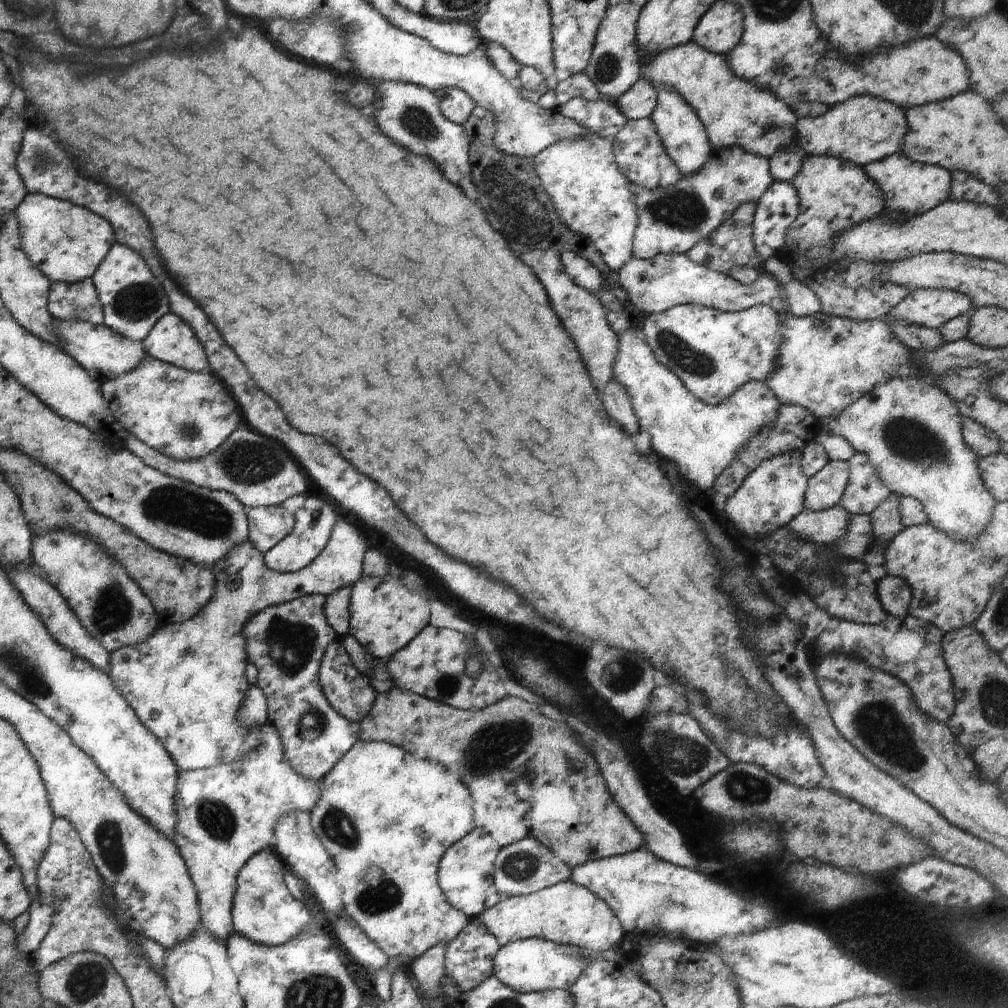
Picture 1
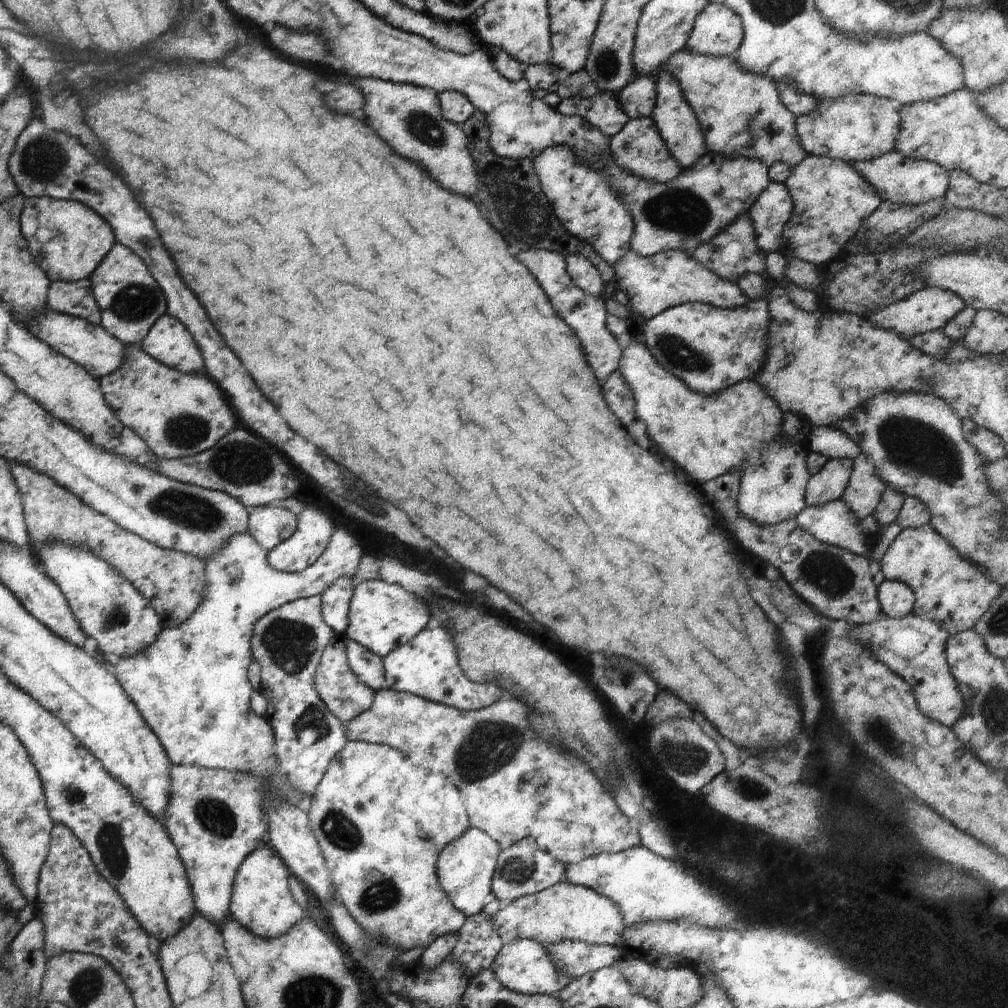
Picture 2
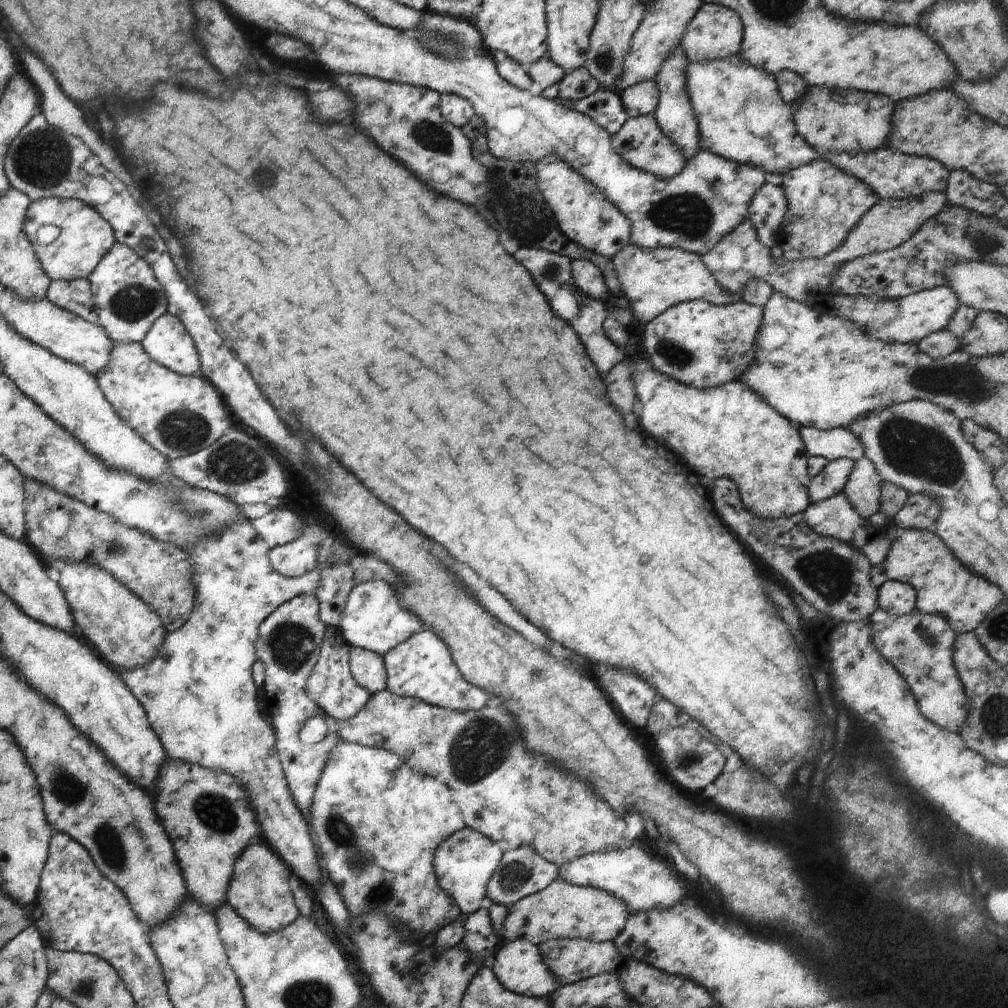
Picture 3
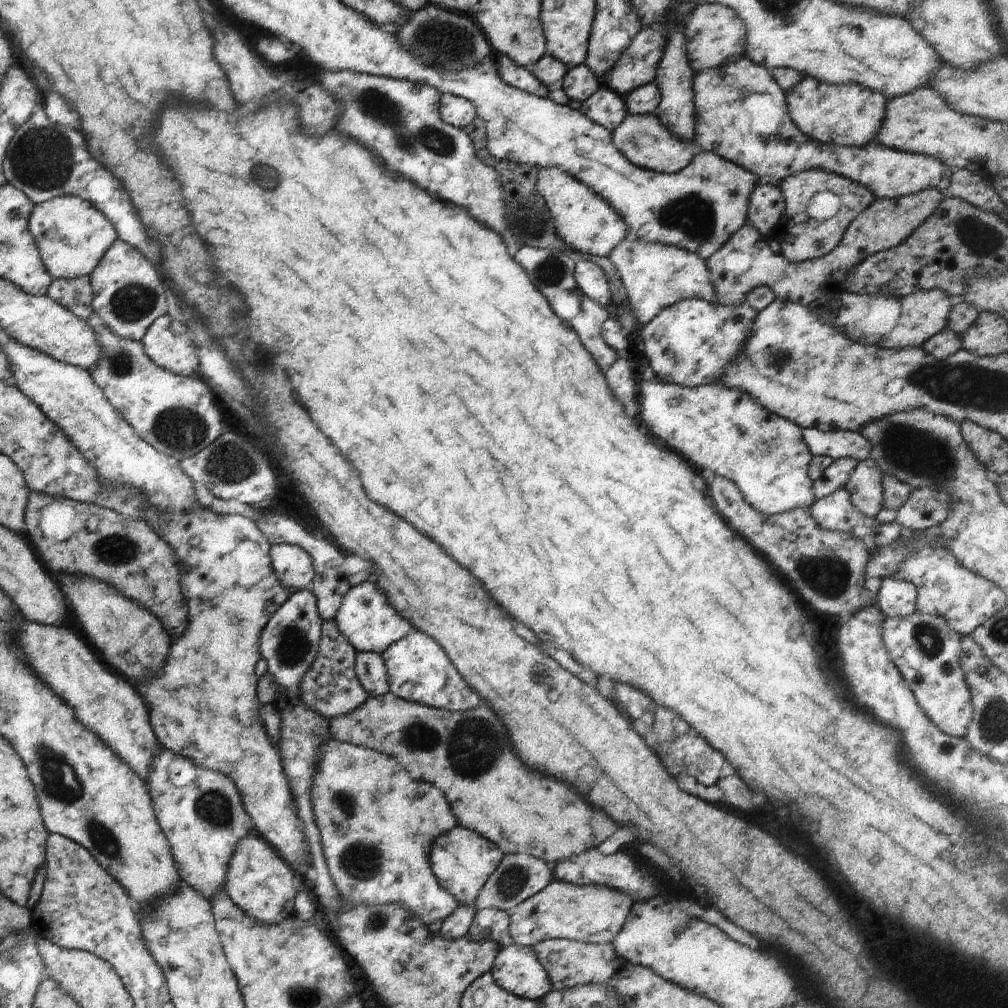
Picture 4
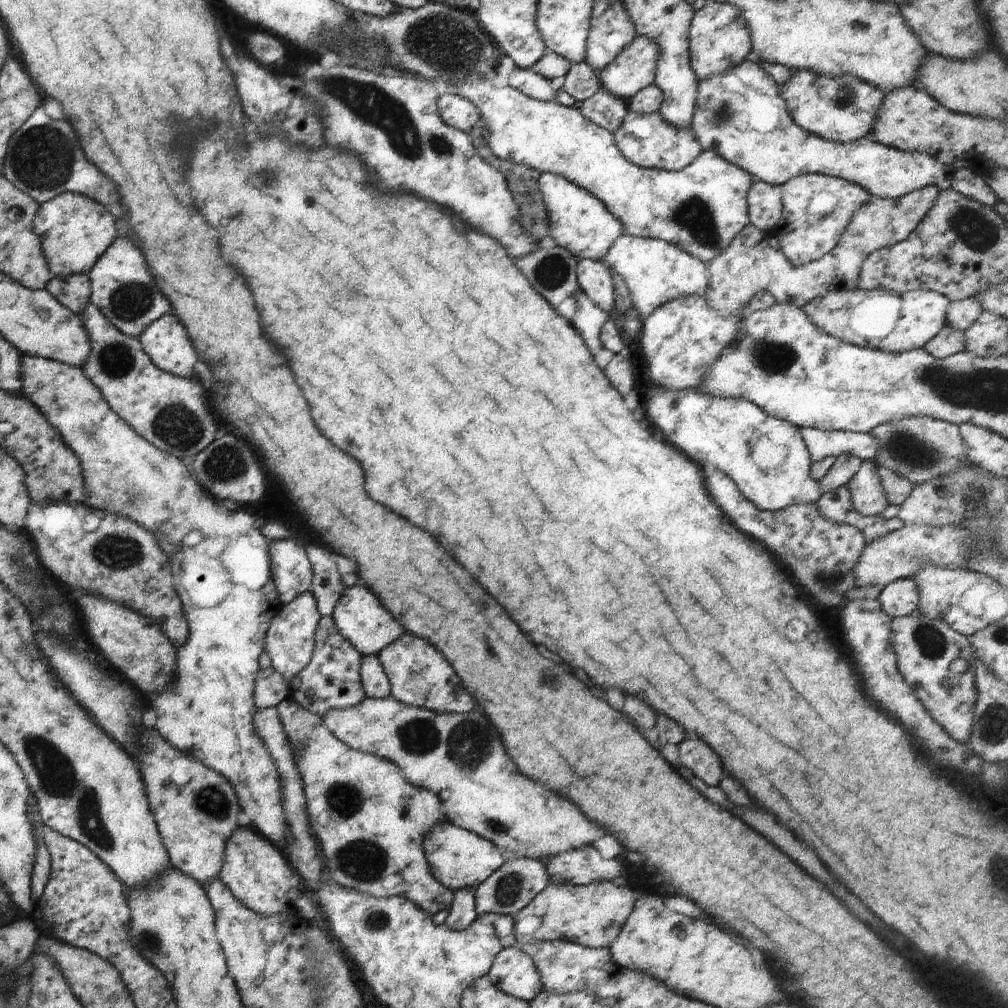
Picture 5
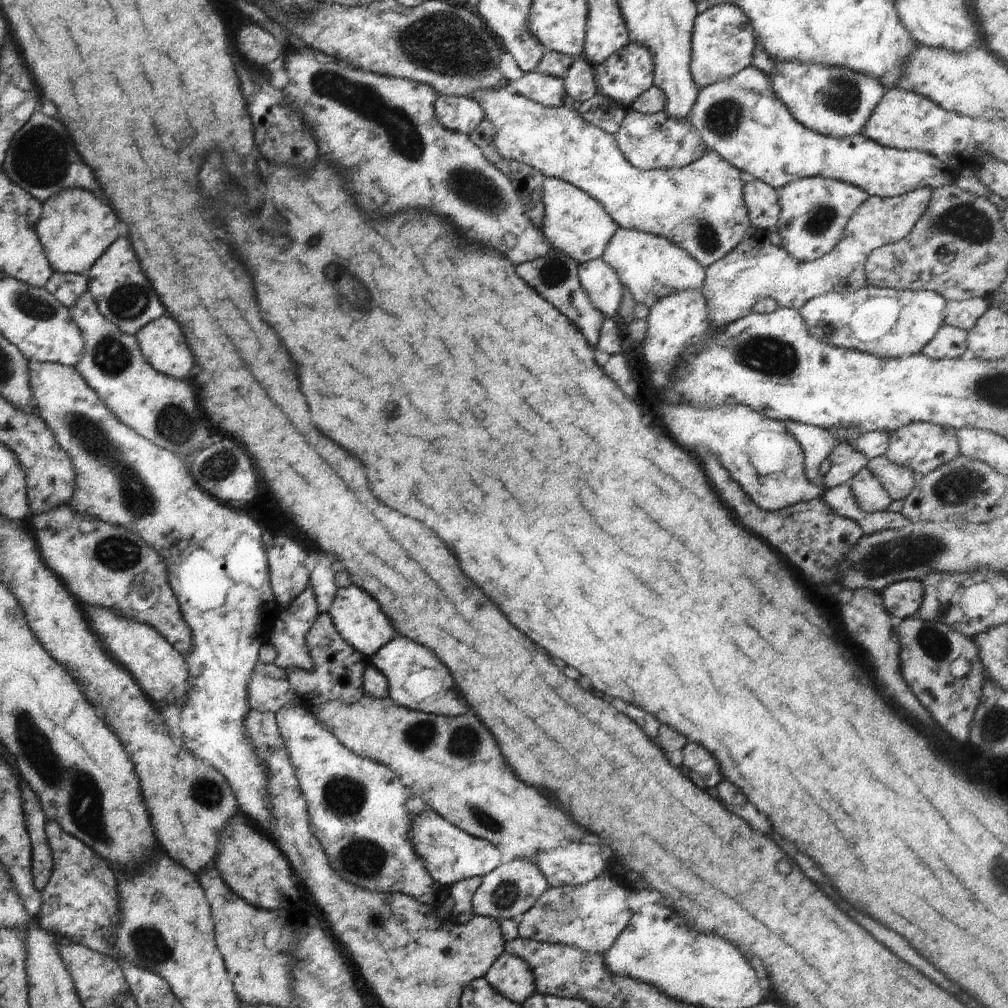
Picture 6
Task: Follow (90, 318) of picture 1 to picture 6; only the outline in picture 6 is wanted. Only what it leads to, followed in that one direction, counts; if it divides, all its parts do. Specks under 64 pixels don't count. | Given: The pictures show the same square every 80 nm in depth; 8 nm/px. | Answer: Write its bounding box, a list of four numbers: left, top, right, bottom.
[43,272,87,308]

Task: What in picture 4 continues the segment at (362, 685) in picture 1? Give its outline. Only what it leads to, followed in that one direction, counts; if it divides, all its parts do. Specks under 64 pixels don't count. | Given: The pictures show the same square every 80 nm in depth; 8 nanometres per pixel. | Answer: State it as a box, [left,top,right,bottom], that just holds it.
[298,621,368,719]

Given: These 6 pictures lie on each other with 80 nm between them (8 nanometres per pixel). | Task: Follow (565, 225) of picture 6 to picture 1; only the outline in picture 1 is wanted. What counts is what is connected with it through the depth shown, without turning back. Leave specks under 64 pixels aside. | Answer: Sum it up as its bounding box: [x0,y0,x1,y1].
[533,132,637,271]

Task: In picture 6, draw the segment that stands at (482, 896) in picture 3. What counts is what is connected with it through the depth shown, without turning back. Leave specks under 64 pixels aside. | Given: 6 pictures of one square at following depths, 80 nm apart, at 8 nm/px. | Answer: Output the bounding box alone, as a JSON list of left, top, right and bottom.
[410,809,501,887]

